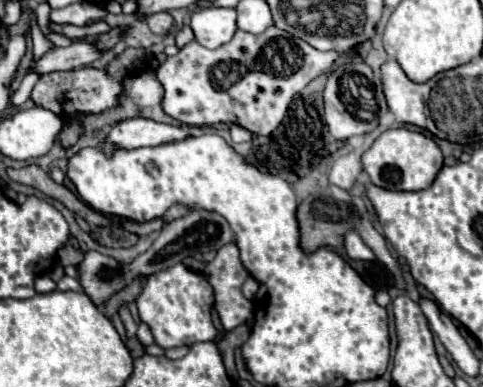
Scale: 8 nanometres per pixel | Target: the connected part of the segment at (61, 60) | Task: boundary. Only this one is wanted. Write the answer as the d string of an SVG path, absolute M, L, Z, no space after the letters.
M72 41L72 45L52 49L44 53L40 59L36 59L34 71L38 75L52 73L52 71L70 71L70 69L90 65L96 59L100 59L100 53L94 49L92 41Z

